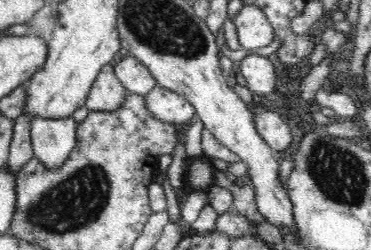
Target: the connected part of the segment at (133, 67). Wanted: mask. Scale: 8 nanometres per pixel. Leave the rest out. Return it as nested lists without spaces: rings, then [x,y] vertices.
[[[133,56],[123,57],[113,64],[115,74],[121,84],[127,89],[135,91],[135,94],[147,96],[153,86],[157,85],[149,69]]]

